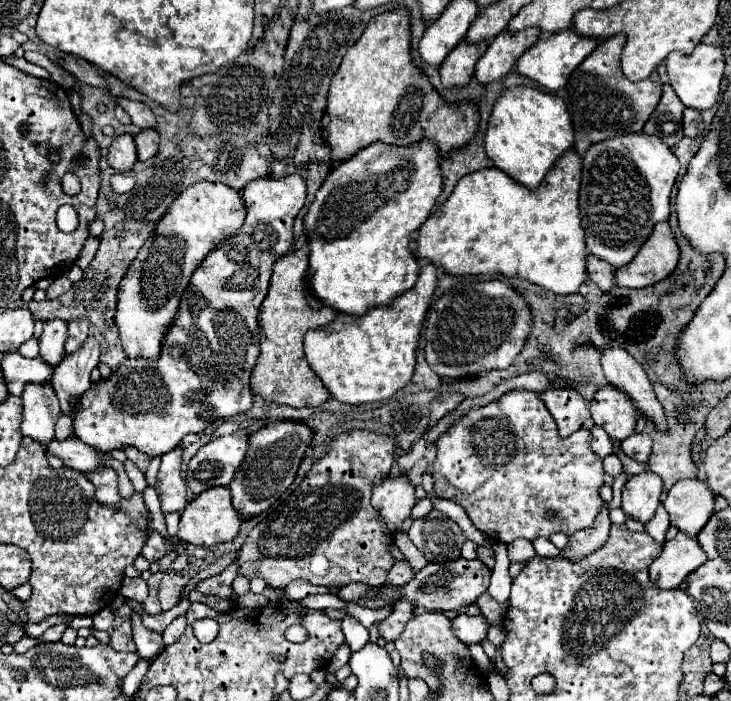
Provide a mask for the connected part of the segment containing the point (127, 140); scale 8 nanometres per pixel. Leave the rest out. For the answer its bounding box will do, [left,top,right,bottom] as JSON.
[108,134,138,172]

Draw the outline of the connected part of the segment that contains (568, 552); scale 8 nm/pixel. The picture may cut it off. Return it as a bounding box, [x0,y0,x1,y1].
[562,506,610,562]

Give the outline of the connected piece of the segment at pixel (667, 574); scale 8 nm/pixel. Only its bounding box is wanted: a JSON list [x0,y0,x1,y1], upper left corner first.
[650,534,706,590]

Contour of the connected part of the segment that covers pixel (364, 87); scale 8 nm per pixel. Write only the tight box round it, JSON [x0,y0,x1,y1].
[324,10,478,162]

